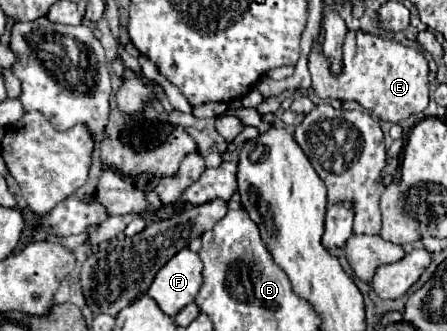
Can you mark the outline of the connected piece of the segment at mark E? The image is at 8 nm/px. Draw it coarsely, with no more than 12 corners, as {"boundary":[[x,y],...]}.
{"boundary":[[347,32],[333,74],[319,42],[313,92],[397,124],[429,104],[423,52]]}

